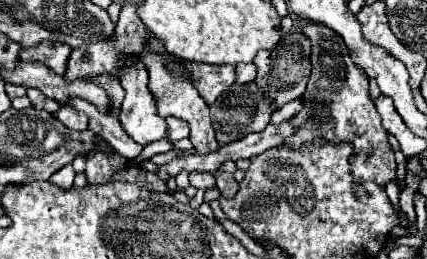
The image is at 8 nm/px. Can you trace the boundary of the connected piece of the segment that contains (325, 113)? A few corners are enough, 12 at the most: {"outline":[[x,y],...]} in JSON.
{"outline":[[297,26],[313,72],[281,146],[351,144],[355,180],[383,188],[397,164],[369,78],[337,32]]}

